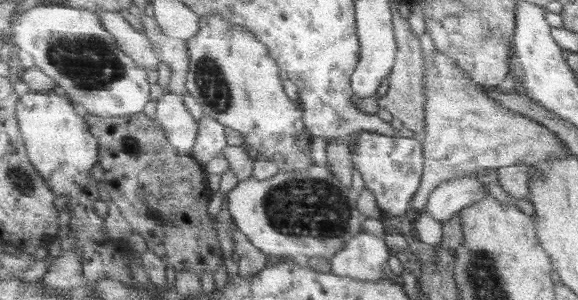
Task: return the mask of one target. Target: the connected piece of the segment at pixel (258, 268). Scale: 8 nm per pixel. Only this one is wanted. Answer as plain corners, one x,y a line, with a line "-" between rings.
234,218
232,222
234,222
234,227
230,227
230,232
232,232
232,238
236,240
237,253
241,256
237,261
240,274
244,278
254,278
271,266
272,261
268,254
262,252
250,241
250,238
238,227

